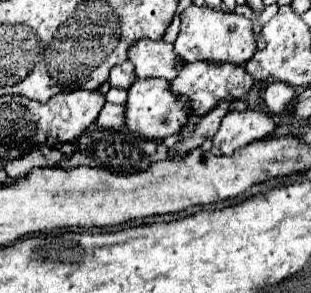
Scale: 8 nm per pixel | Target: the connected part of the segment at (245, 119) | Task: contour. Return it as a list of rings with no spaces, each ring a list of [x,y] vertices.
[[[244,110],[244,112],[228,112],[220,124],[220,130],[214,134],[212,142],[220,148],[222,154],[232,154],[240,146],[248,142],[266,138],[274,132],[276,124],[272,118],[258,110]]]

